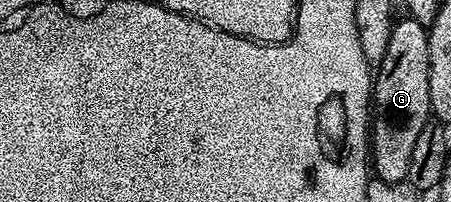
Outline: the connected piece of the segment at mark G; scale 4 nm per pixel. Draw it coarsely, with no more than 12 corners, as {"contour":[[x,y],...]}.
{"contour":[[398,19],[371,89],[371,168],[400,184],[430,123],[429,33]]}

